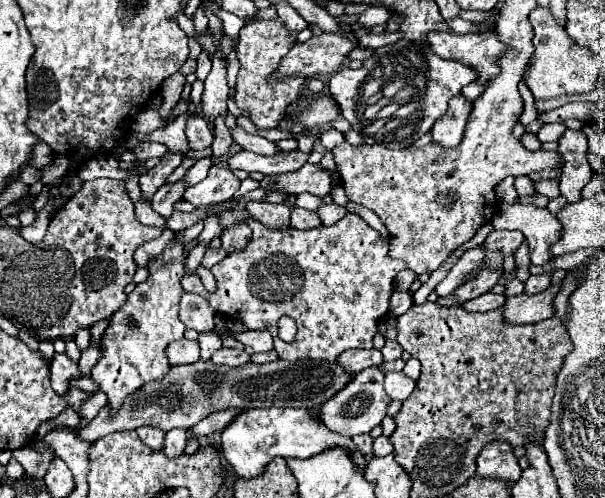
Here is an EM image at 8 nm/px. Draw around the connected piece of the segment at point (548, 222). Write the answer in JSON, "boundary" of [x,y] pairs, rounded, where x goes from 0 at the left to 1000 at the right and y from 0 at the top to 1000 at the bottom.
{"boundary":[[[826,412],[812,440],[820,462],[866,468],[876,496],[876,524],[899,532],[909,520],[909,492],[926,480],[926,444],[902,416],[886,412]]]}

